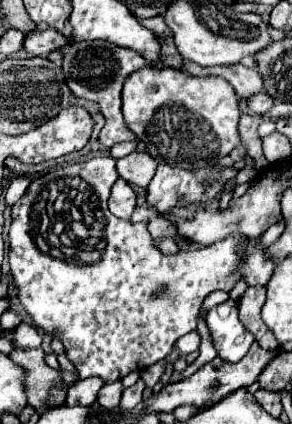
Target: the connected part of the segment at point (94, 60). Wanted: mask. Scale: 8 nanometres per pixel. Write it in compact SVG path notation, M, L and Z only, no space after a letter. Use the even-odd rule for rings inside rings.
M82 41L82 43L74 43L66 49L64 61L62 61L62 71L66 75L66 85L70 87L70 91L76 97L82 99L90 99L96 101L102 109L102 115L106 117L106 125L100 131L100 145L110 149L114 143L122 143L122 141L136 141L136 135L130 131L130 127L126 127L126 121L122 119L122 83L128 79L130 73L142 69L146 65L146 61L136 53L136 51L126 51L118 45L112 45L108 41Z

